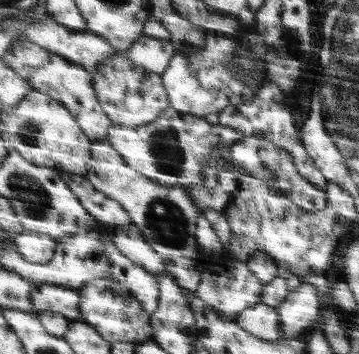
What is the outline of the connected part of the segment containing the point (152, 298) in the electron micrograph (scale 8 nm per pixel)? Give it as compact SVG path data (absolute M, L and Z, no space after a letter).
M106 238L106 256L110 258L111 274L114 279L140 302L144 312L152 315L159 306L159 284L153 273L143 266L134 264L118 252L118 248Z

